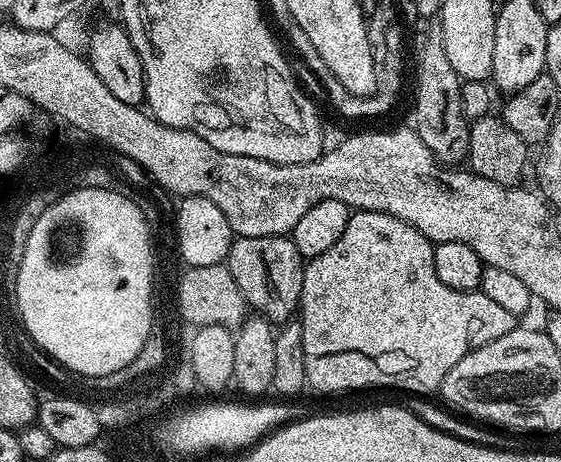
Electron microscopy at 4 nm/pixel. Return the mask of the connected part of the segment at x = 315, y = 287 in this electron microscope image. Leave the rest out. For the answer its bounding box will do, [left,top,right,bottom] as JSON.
[299,210,517,394]

